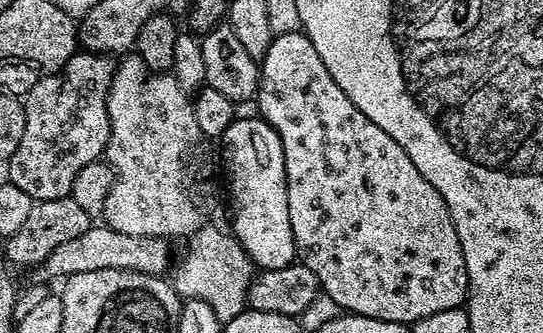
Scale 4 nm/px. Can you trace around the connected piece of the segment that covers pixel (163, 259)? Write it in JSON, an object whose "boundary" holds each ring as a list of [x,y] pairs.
{"boundary":[[[94,223],[88,231],[84,231],[84,235],[76,235],[76,239],[60,243],[60,247],[56,247],[56,251],[52,251],[52,255],[48,255],[48,259],[44,259],[33,273],[38,281],[54,281],[58,276],[65,279],[72,275],[80,275],[84,271],[105,269],[127,269],[149,277],[162,277],[165,269],[171,268],[170,245],[171,242],[164,237],[124,235],[105,223]]]}

